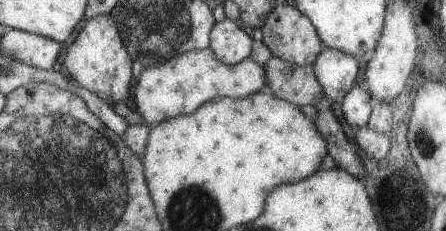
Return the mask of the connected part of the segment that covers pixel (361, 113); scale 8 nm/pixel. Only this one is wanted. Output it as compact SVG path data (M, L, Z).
M363 84L352 86L341 101L341 111L345 121L358 128L364 127L371 115L372 102L372 97Z

